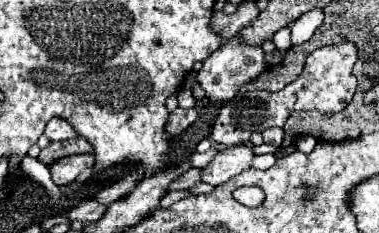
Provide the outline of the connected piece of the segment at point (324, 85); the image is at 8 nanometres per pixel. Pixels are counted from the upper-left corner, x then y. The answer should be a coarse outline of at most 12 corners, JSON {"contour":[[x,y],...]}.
{"contour":[[352,42],[314,50],[280,92],[238,94],[210,138],[224,146],[282,128],[296,110],[344,110]]}

